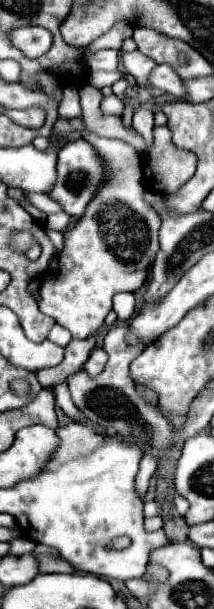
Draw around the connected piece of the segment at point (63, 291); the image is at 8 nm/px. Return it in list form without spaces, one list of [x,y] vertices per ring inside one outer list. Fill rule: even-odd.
[[[59,117],[49,135],[51,145],[47,151],[57,151],[71,133],[79,133],[81,139],[97,151],[105,165],[105,177],[89,201],[83,217],[79,217],[79,221],[63,233],[65,245],[53,255],[51,271],[39,277],[39,311],[68,329],[73,339],[85,339],[103,325],[103,319],[111,311],[111,299],[115,293],[137,291],[143,285],[147,267],[159,251],[157,233],[161,219],[143,197],[145,187],[141,159],[129,143],[121,139],[107,139],[89,131],[81,117]],[[97,219],[101,219],[101,223]],[[113,251],[121,251],[121,259]]]

